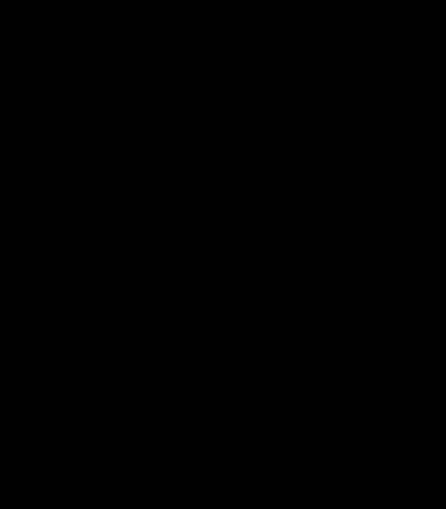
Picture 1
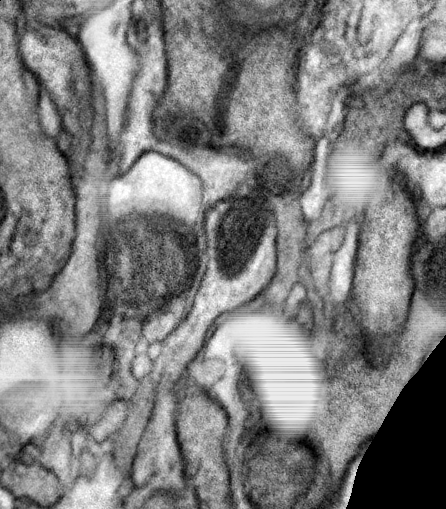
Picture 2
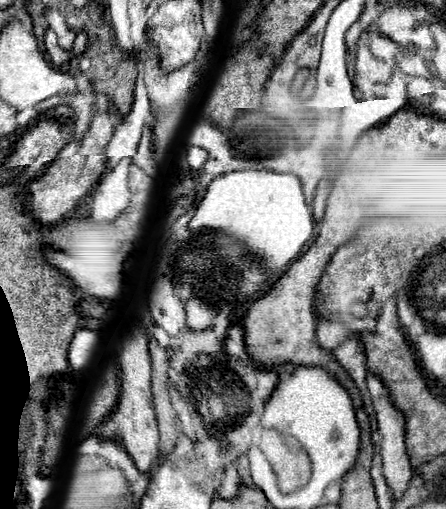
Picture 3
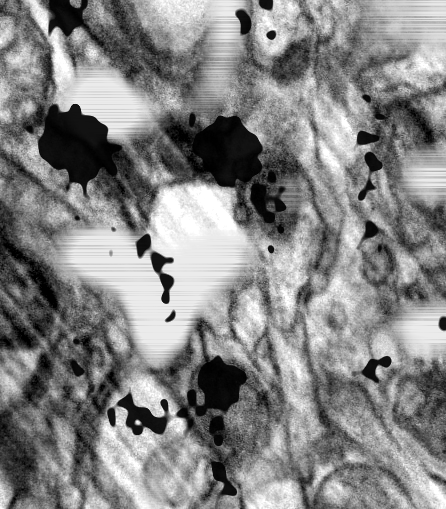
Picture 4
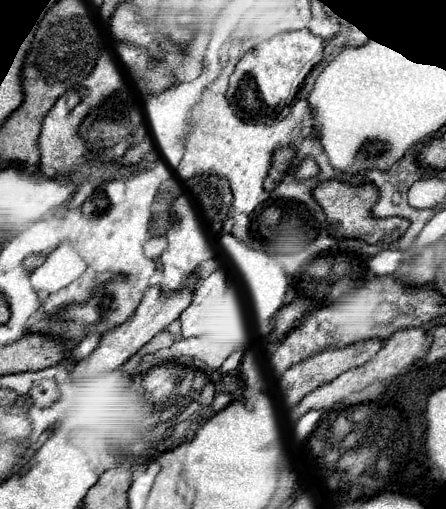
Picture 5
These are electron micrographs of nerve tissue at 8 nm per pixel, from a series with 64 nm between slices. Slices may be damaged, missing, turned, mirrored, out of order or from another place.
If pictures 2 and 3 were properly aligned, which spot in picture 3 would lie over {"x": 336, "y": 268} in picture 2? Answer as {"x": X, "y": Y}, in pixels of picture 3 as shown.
{"x": 120, "y": 204}

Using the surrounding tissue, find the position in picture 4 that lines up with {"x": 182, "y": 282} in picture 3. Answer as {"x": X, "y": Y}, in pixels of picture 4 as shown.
{"x": 236, "y": 302}

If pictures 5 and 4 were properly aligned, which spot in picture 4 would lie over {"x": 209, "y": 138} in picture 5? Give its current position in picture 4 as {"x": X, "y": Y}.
{"x": 304, "y": 119}

